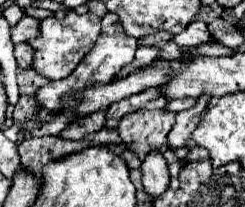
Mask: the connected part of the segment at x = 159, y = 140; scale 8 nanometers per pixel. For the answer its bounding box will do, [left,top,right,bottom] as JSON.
[118,109,174,161]

